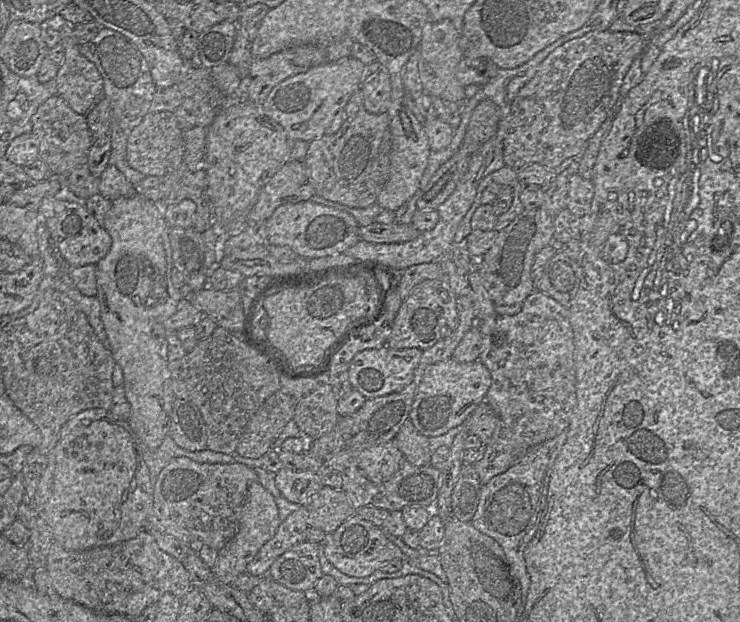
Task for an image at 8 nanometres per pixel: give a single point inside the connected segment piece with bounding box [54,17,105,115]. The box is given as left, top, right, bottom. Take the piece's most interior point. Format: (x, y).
(79, 83)

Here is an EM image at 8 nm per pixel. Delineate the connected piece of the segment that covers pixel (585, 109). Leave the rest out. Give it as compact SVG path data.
M607 29L603 31L590 31L581 37L565 42L552 51L539 65L535 75L519 90L511 104L511 109L507 116L507 130L503 140L503 159L505 166L518 171L528 164L538 163L547 169L555 169L565 159L578 155L585 142L587 142L596 133L596 131L612 113L615 114L617 112L621 101L624 99L620 95L620 88L622 86L623 79L634 59L642 53L644 48L645 38L642 35L636 32L614 32Z

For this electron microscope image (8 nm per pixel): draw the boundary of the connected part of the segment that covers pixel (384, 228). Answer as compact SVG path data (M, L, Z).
M374 222L359 227L360 239L374 243L403 243L416 239L421 232L412 224Z

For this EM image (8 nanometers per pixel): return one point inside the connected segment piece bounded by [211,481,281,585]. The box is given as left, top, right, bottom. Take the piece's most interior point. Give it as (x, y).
(258, 520)

